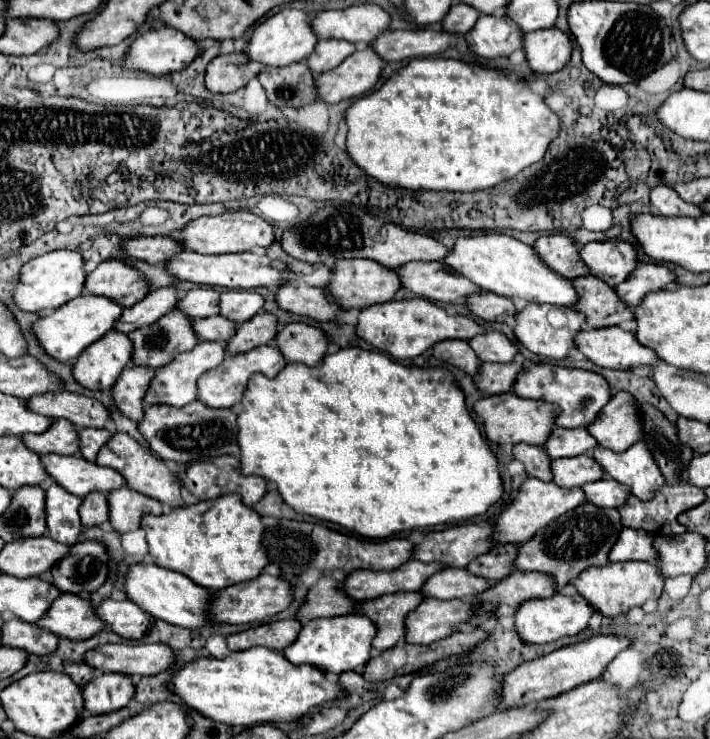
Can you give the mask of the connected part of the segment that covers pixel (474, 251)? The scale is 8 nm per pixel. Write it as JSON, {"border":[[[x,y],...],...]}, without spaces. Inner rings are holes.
{"border":[[[487,233],[477,237],[459,237],[451,245],[447,257],[441,259],[441,263],[459,275],[465,275],[471,283],[483,287],[483,291],[491,291],[509,299],[519,299],[527,303],[551,303],[561,307],[573,305],[577,299],[569,279],[547,271],[547,267],[539,263],[539,257],[531,251],[529,245],[509,235]]]}

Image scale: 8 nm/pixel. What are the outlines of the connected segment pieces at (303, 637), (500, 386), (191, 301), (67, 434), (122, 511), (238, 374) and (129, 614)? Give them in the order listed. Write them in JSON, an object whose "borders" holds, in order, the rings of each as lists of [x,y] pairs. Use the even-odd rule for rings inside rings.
{"borders":[[[[341,615],[341,617],[321,617],[311,619],[301,627],[297,639],[283,649],[283,655],[295,665],[313,665],[323,673],[343,673],[361,671],[371,659],[371,639],[375,637],[375,625],[361,615]]],[[[481,363],[475,385],[483,395],[499,395],[511,391],[517,373],[521,371],[519,363]]],[[[195,287],[187,291],[175,305],[181,313],[185,313],[189,319],[197,317],[211,317],[219,311],[219,293],[215,289],[203,289]]],[[[53,419],[51,427],[45,433],[21,435],[25,447],[31,451],[45,455],[45,453],[57,453],[57,455],[75,455],[79,451],[79,437],[73,423],[67,423],[67,419]]],[[[129,487],[113,489],[107,495],[109,503],[109,523],[117,533],[125,533],[139,527],[139,519],[145,513],[161,515],[161,503],[157,499],[139,495]]],[[[261,345],[261,347],[255,347],[247,353],[239,353],[235,357],[227,355],[219,367],[203,373],[197,379],[197,399],[211,409],[235,407],[239,403],[239,399],[243,397],[247,381],[253,373],[261,373],[265,377],[275,377],[283,367],[285,367],[283,355],[279,355],[279,349],[275,345]]],[[[105,599],[101,605],[95,607],[95,615],[105,623],[105,627],[125,639],[141,639],[151,623],[153,617],[149,617],[143,609],[135,607],[131,601],[113,601]]]]}

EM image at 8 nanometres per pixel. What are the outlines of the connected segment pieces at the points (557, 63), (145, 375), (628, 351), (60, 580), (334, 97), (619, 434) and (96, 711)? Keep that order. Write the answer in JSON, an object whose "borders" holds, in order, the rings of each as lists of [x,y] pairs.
{"borders":[[[[557,27],[539,29],[535,33],[525,33],[527,61],[533,71],[555,73],[567,65],[571,59],[571,39]]],[[[127,365],[113,385],[113,403],[131,421],[139,421],[139,417],[143,417],[143,395],[153,373],[155,371],[147,367]]],[[[619,327],[581,329],[575,335],[575,347],[591,363],[607,369],[631,369],[635,365],[657,363],[655,351],[637,343],[635,335]]],[[[83,541],[69,547],[69,553],[51,569],[53,585],[61,593],[91,593],[107,579],[107,549],[95,541]]],[[[371,45],[359,47],[339,67],[317,77],[315,83],[319,87],[319,99],[325,103],[339,103],[371,93],[381,77],[385,63],[387,61],[381,59]]],[[[625,391],[615,393],[603,411],[599,411],[597,419],[587,427],[587,431],[597,439],[601,447],[615,453],[621,453],[639,441],[641,421],[631,395]]],[[[103,673],[83,687],[83,707],[91,715],[103,715],[123,709],[135,695],[127,675]]]]}

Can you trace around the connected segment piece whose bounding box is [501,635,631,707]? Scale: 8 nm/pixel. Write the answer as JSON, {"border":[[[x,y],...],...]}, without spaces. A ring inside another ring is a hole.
{"border":[[[593,635],[589,639],[583,639],[579,643],[561,647],[545,657],[527,661],[519,665],[515,671],[503,677],[501,685],[501,703],[505,707],[513,705],[529,705],[529,703],[539,703],[551,695],[561,695],[565,691],[571,691],[583,683],[589,683],[593,679],[599,679],[601,673],[607,669],[607,665],[631,645],[629,637],[619,637],[619,635]]]}

